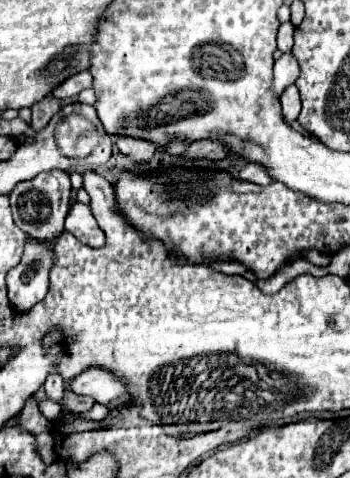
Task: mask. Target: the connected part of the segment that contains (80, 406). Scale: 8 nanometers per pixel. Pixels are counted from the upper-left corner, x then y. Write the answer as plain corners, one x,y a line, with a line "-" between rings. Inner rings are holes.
66,390
66,398
64,398
62,408
80,414
80,412
88,412
92,406
94,406
94,400
92,398
88,398
88,396
76,396
70,390

